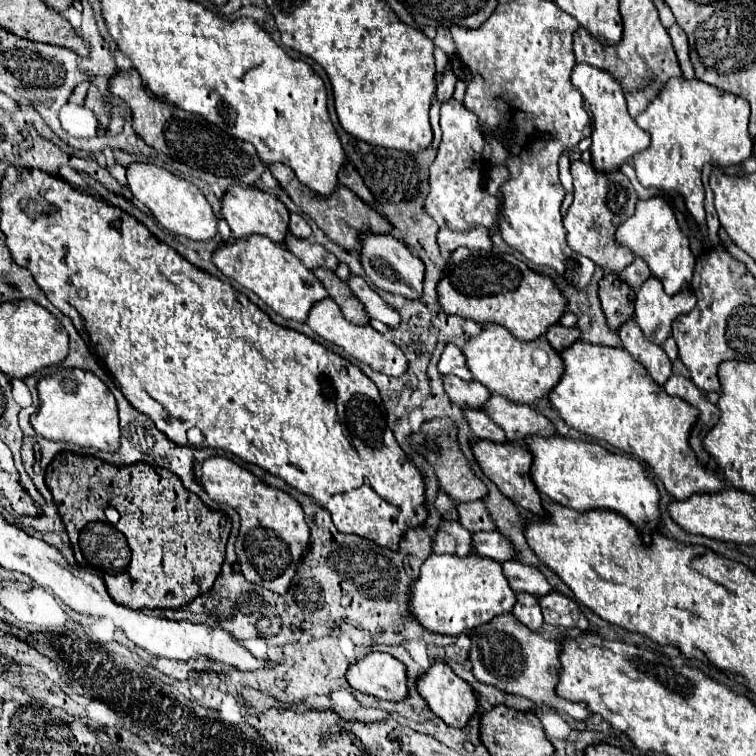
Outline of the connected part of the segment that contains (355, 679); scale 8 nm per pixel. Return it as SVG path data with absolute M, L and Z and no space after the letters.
M372 652L356 660L346 670L348 684L380 700L404 700L406 698L406 668L400 660L384 652Z

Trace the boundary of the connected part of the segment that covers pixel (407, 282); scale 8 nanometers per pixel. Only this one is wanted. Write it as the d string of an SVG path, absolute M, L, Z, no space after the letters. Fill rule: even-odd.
M366 234L362 238L362 266L376 288L382 288L390 294L400 294L408 300L418 300L422 296L422 282L424 282L424 262L414 256L408 246L390 234Z

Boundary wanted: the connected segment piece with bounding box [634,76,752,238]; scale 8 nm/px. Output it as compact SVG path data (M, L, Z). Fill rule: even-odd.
M684 76L674 78L672 82L664 84L664 90L648 104L648 108L636 116L636 124L650 132L652 142L648 150L642 150L634 158L634 170L644 188L658 188L664 192L678 192L684 196L686 208L694 216L694 220L700 224L700 232L706 238L706 220L704 220L704 184L702 184L702 168L704 164L720 164L720 166L732 166L742 164L746 158L752 156L752 138L748 134L748 118L750 118L750 106L744 98L722 92L716 86L710 86L706 82L700 82L696 78L686 80Z

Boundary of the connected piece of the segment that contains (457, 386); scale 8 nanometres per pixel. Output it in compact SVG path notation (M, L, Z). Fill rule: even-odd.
M444 376L444 388L446 388L450 400L454 404L458 404L460 408L468 406L468 408L482 410L484 402L492 396L490 390L486 390L480 382L476 382L476 380L464 382L456 376Z

